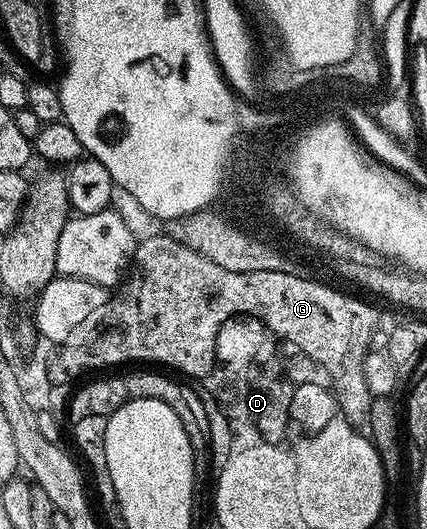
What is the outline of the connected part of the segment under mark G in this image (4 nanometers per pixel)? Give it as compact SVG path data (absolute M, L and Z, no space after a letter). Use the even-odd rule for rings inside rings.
M167 234L146 237L137 243L132 271L136 273L132 292L140 296L140 308L136 308L136 304L124 304L124 332L128 332L128 336L124 336L120 352L116 352L116 348L104 348L104 360L108 360L108 356L112 356L112 360L116 360L116 356L131 356L134 362L153 360L152 364L156 366L167 361L172 370L179 371L179 375L184 378L189 373L205 372L213 358L212 351L218 347L216 335L225 327L226 318L247 310L255 314L257 321L264 320L263 327L269 333L284 333L303 345L320 363L327 364L329 372L335 377L336 390L340 393L344 412L348 413L354 431L363 434L370 432L370 408L374 398L364 385L362 362L370 350L371 344L368 343L376 332L376 312L367 304L367 299L359 295L347 296L328 284L307 280L304 274L274 273L272 270L257 270L253 273L224 270Z

